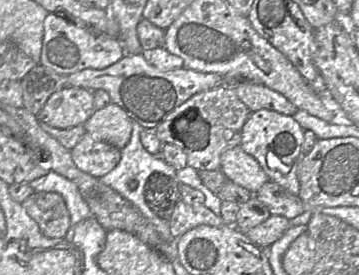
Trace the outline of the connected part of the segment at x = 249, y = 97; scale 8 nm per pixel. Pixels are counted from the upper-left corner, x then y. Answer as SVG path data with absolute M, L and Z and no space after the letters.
M238 80L233 86L238 98L252 111L267 109L293 116L296 106L285 96L263 84Z

